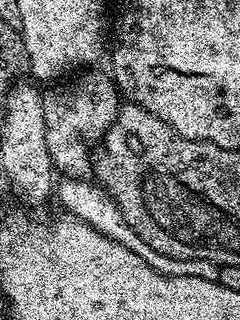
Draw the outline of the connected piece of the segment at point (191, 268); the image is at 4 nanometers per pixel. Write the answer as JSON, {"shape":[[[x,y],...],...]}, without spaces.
{"shape":[[[62,178],[56,184],[55,199],[58,199],[65,206],[62,208],[68,214],[75,216],[77,219],[82,219],[84,223],[91,225],[99,233],[103,233],[108,237],[108,239],[119,241],[123,245],[127,245],[127,249],[139,253],[139,257],[143,257],[143,261],[147,261],[159,273],[220,280],[221,268],[216,263],[203,261],[202,259],[176,259],[175,257],[167,257],[166,255],[155,253],[155,249],[151,249],[151,245],[147,241],[143,241],[143,237],[139,237],[135,233],[135,229],[131,229],[131,225],[127,225],[127,221],[123,221],[123,213],[119,213],[119,209],[113,204],[113,200],[105,194],[104,190],[92,182],[90,183],[85,179]]]}

